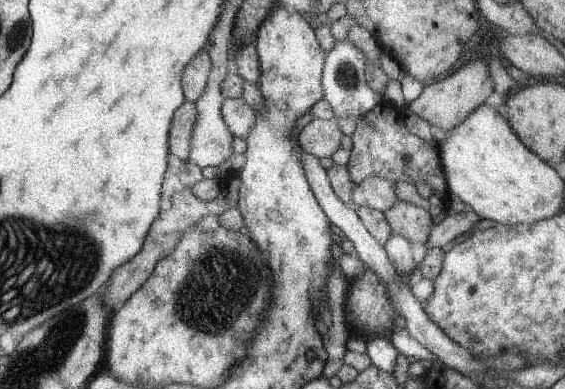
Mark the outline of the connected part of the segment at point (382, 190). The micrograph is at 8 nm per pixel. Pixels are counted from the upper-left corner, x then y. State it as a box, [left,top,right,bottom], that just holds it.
[352,176,399,213]

